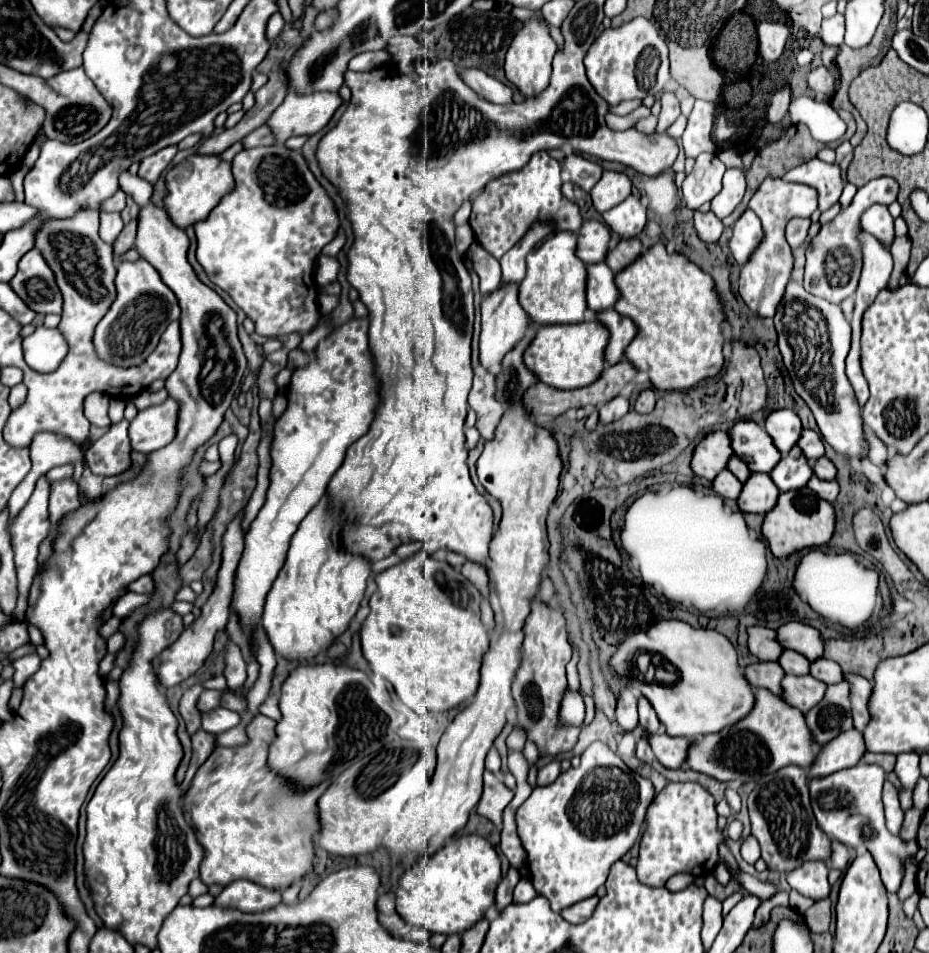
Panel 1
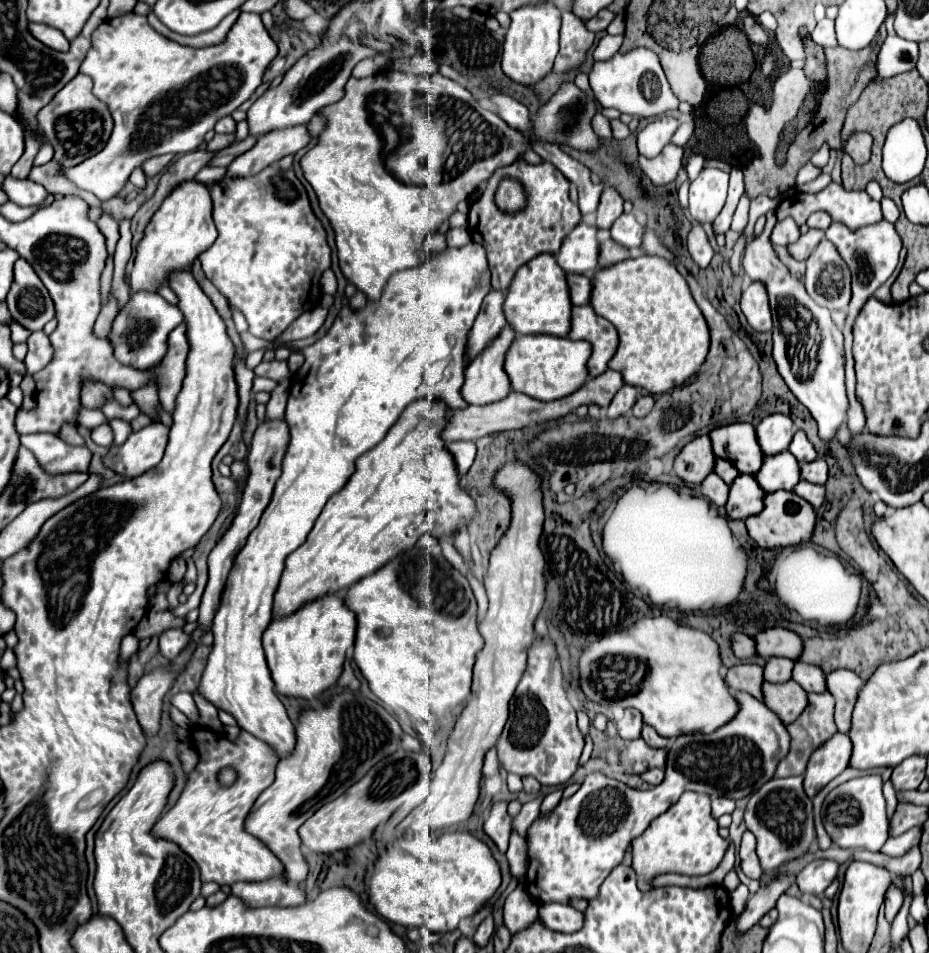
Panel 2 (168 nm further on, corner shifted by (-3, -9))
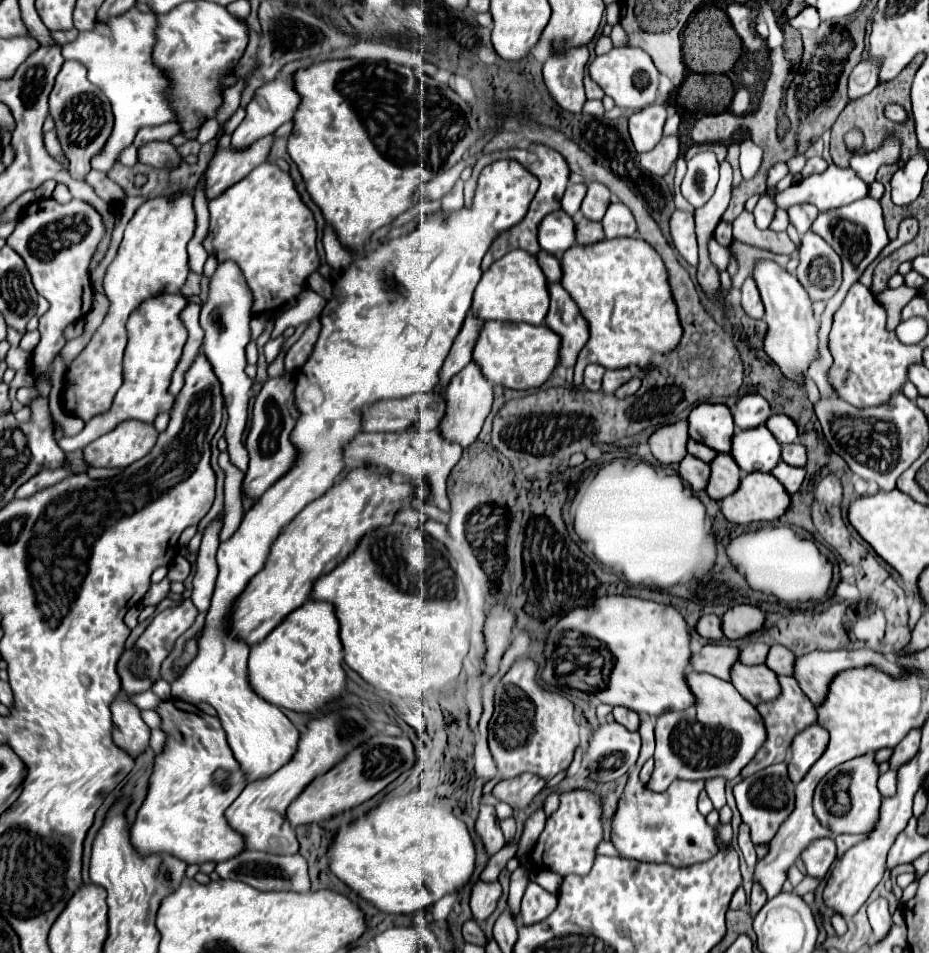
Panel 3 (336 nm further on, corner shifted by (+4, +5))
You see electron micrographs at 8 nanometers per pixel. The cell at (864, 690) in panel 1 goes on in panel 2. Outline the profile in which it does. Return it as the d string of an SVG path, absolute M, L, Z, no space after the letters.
M834 670L828 674L828 690L836 698L836 726L840 732L848 732L852 724L852 708L856 704L856 696L862 688L862 680L852 670Z

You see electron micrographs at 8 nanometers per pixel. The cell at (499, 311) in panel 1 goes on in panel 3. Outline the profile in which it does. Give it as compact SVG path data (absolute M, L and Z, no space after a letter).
M471 362L465 366L465 370L461 370L447 386L445 390L445 404L447 404L447 412L439 424L439 432L443 438L447 438L447 442L457 442L459 446L469 448L479 432L481 426L487 418L487 414L491 412L491 402L493 402L493 386L489 382L485 382L481 370Z

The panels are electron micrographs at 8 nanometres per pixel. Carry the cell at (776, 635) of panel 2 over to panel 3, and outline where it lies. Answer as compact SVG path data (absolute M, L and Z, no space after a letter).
M739 604L721 616L721 630L725 638L737 640L737 638L757 632L763 626L763 618L765 614L757 606Z

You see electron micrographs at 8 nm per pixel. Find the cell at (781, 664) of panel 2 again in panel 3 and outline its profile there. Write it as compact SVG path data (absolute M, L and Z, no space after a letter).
M763 642L747 644L747 646L741 650L739 662L743 662L743 664L763 664L765 658L767 658L767 652L769 652L769 646L763 644Z

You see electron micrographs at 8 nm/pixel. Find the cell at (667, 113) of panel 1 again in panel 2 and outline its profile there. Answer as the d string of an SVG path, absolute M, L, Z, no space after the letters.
M658 116L648 126L638 132L638 150L646 158L654 158L670 142L672 134L678 128L678 120L672 116Z

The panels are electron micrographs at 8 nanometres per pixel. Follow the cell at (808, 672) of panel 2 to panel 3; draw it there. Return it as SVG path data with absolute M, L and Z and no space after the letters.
M771 646L765 666L769 666L775 674L793 674L795 656L785 646Z

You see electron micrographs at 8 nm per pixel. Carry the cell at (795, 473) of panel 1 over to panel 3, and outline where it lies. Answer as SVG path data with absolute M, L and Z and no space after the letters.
M757 426L753 430L737 430L733 434L733 450L729 454L747 474L769 472L781 460L781 446L767 426Z

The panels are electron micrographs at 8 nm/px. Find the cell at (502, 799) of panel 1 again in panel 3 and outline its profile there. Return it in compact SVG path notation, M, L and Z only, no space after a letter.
M481 806L479 818L475 822L475 832L481 836L483 848L489 856L493 856L495 852L499 852L505 846L503 832L501 832L501 826L499 826L499 818L495 816L493 806Z

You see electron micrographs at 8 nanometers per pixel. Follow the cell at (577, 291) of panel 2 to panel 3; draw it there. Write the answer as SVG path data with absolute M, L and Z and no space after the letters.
M543 250L537 256L537 260L539 260L539 266L541 266L541 270L543 270L543 274L545 274L545 278L549 282L559 282L561 280L561 264L559 264L559 260L555 256L551 256L549 252Z

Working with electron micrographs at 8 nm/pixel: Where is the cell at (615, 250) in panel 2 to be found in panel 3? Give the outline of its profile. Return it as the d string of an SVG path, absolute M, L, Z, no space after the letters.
M577 214L573 220L577 226L577 244L593 244L603 240L603 226L599 222L585 220L581 214Z

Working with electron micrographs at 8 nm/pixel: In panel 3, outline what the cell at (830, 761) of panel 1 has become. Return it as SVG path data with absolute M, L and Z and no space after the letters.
M813 724L805 728L797 738L793 738L791 744L791 758L789 758L789 778L793 784L797 784L809 768L819 760L819 756L825 752L829 742L829 734L819 726Z

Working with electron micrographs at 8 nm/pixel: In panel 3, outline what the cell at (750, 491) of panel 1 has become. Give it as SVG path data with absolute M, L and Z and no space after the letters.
M717 454L711 460L709 468L711 468L711 476L705 490L713 500L721 500L739 488L739 480L741 480L739 468L729 454Z

